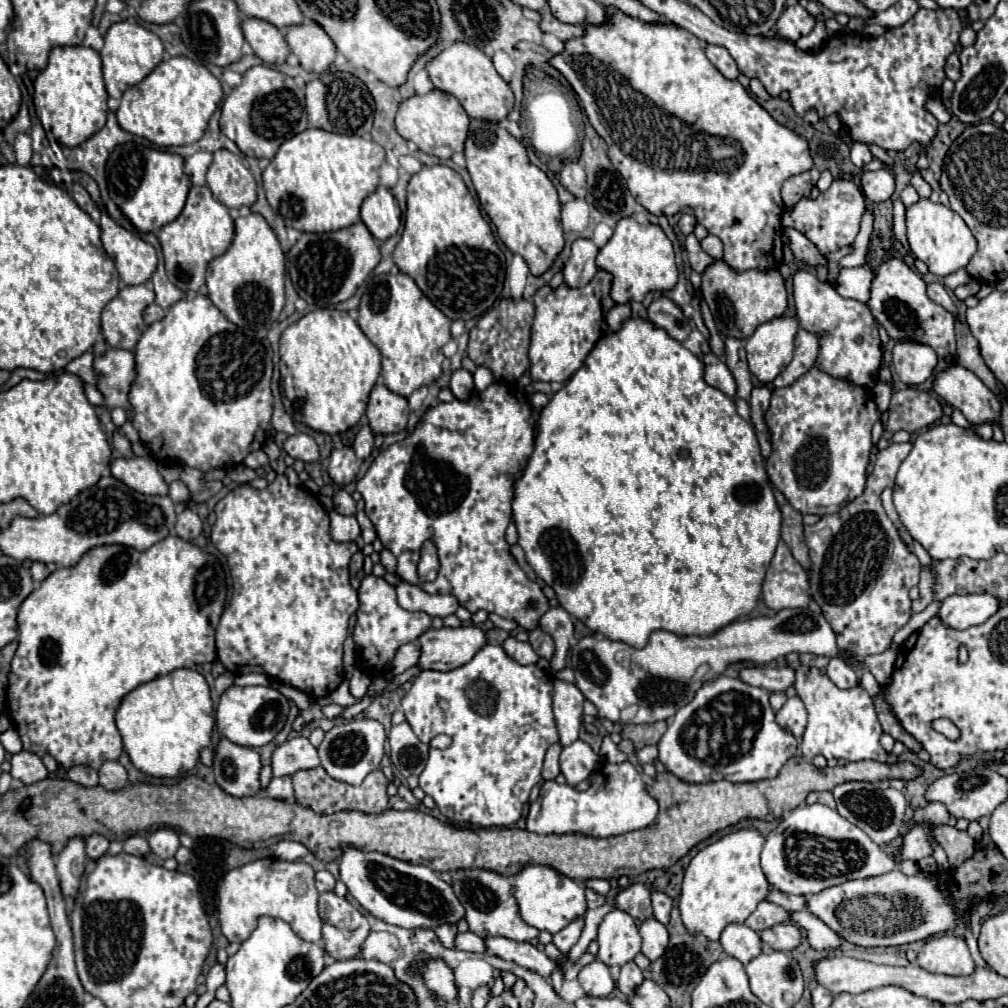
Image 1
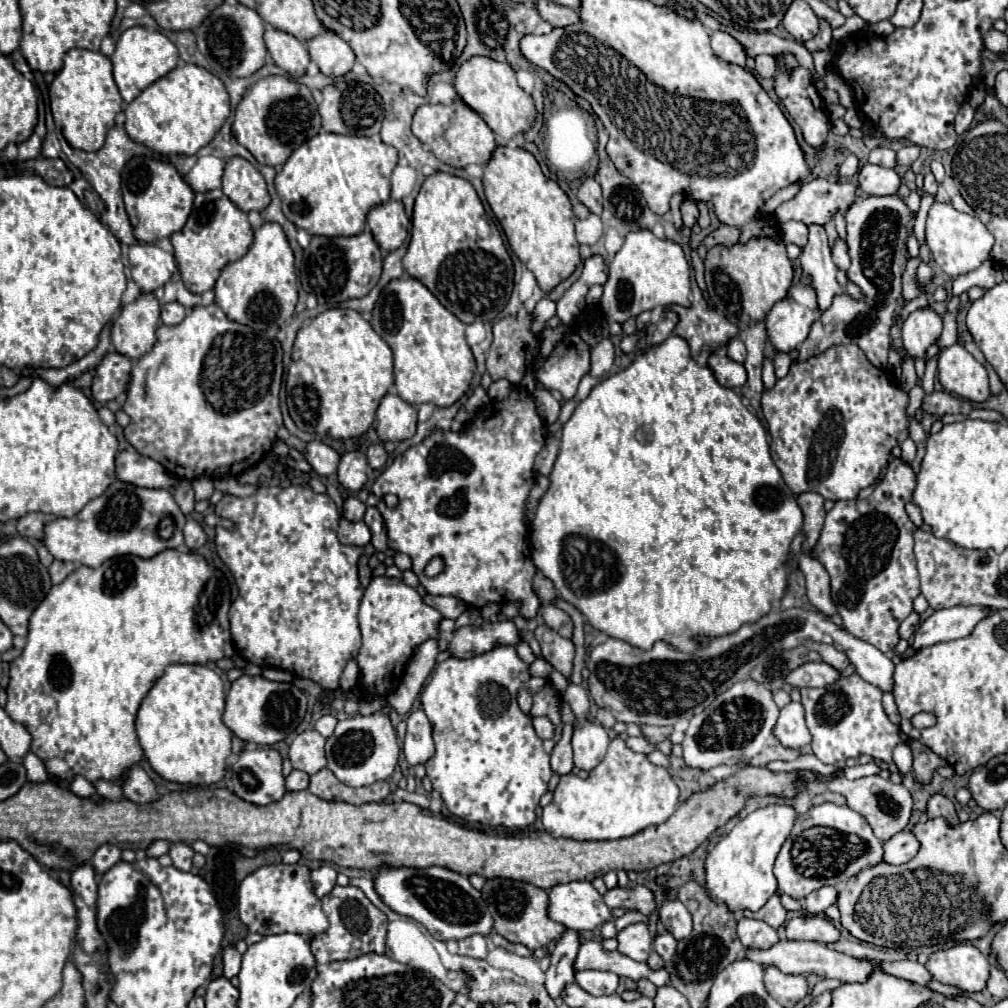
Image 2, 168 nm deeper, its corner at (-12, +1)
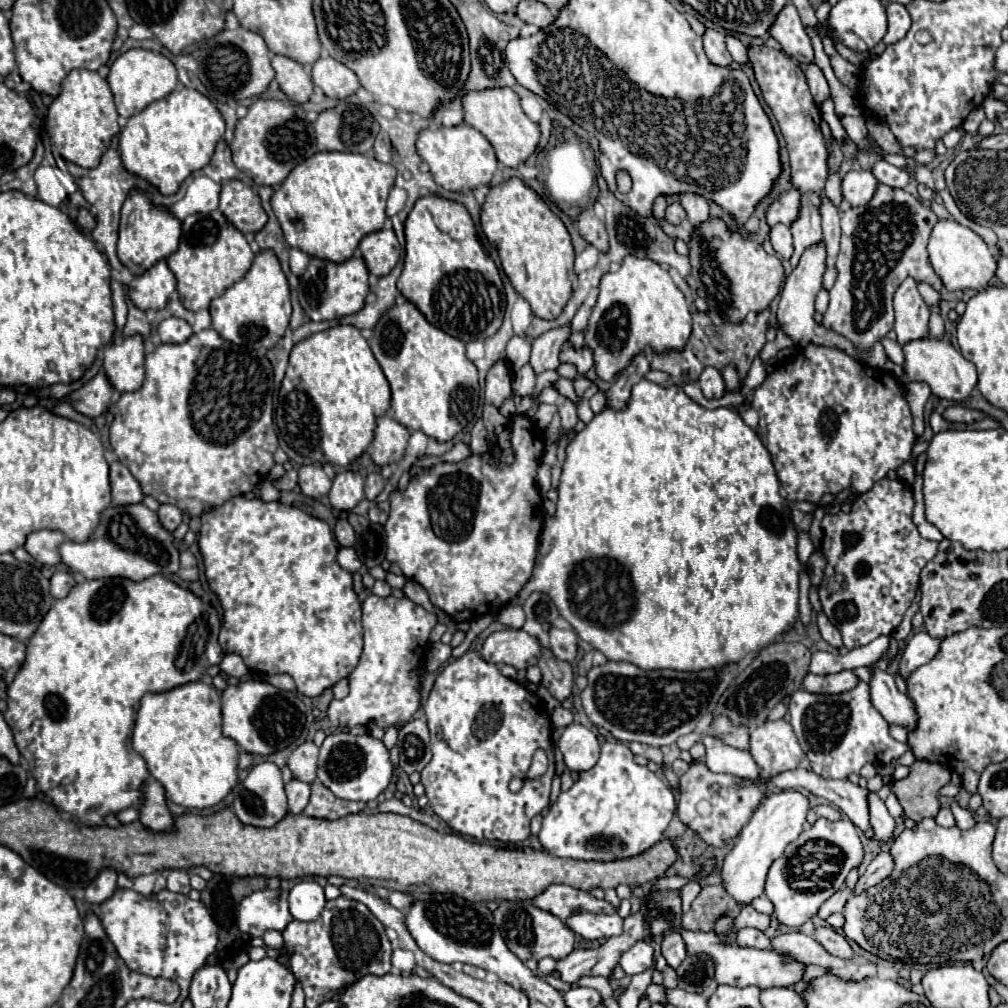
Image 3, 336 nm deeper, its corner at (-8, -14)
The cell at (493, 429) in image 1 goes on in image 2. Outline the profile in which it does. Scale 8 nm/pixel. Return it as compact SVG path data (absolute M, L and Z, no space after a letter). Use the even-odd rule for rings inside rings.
M515 388L503 402L491 402L481 414L475 416L471 426L461 432L437 430L421 444L409 448L393 460L393 464L377 478L371 492L377 496L395 494L397 506L387 508L379 502L379 512L385 518L389 532L389 548L403 552L413 562L413 572L429 594L453 596L471 608L481 608L487 602L513 602L521 600L521 616L535 618L539 598L531 588L535 566L525 550L529 550L529 526L525 522L527 498L535 484L533 462L545 444L545 424L537 414L531 394ZM439 556L445 564L443 572L429 578L423 574L431 558Z

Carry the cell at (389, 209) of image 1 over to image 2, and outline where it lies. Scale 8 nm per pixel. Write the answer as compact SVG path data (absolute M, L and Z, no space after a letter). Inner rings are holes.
M395 200L379 204L367 214L367 226L371 228L375 242L379 244L379 248L387 252L399 248L405 242L407 238L405 220L407 216L405 216L403 204Z

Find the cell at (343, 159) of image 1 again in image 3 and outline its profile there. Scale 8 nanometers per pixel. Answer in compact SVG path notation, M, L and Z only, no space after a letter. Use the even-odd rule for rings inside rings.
M325 151L315 153L313 157L299 163L287 179L281 183L281 187L271 197L271 207L275 211L275 217L281 223L283 235L291 247L297 247L305 251L311 257L329 259L335 263L341 263L343 259L353 257L359 241L373 231L379 231L387 219L385 215L385 201L387 193L393 187L395 181L395 167L389 163L381 163L375 157L359 155L359 153L337 153L337 151Z

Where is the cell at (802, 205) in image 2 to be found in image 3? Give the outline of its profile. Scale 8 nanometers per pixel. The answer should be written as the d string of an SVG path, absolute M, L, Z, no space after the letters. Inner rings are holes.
M787 191L783 193L767 211L767 223L769 227L775 227L775 223L783 223L791 227L801 211L801 195L799 191Z

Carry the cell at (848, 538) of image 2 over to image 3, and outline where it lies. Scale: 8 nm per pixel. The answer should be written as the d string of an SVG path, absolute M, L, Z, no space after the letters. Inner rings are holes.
M881 479L875 483L875 487L867 493L863 493L849 513L825 513L821 519L823 529L823 541L821 541L821 553L827 559L823 581L819 585L819 599L823 605L825 615L829 621L841 631L843 643L847 649L863 647L877 639L879 635L891 635L901 619L903 613L911 607L917 587L919 587L919 571L923 565L933 559L937 551L935 541L927 541L919 535L917 527L911 521L913 513L913 493L911 489L901 483L899 479Z

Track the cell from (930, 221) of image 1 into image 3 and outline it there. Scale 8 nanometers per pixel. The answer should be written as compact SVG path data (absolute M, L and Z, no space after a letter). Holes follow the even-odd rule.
M941 219L935 223L927 251L929 251L929 261L947 291L965 291L965 289L981 291L987 287L989 279L995 275L997 269L997 261L991 255L985 241L969 227L959 225L955 219Z

